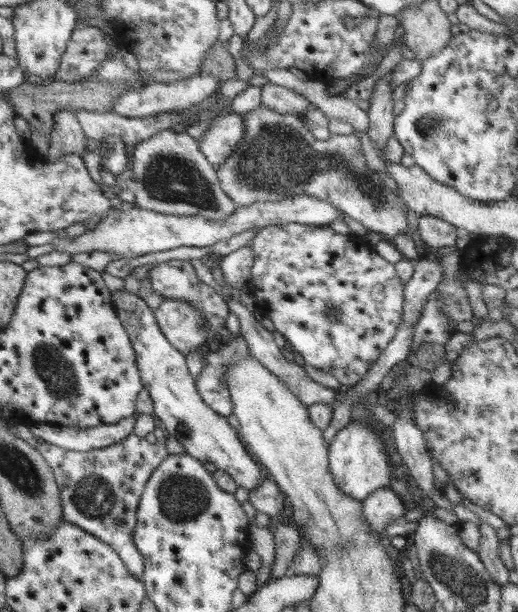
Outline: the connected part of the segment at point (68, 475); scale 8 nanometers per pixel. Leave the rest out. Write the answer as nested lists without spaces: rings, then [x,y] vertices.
[[[133,433],[112,446],[87,452],[40,443],[36,449],[52,468],[59,486],[63,519],[106,542],[121,557],[125,567],[138,580],[142,580],[143,557],[132,536],[137,524],[136,512],[151,473],[163,462],[168,450],[163,445],[151,444],[146,438]]]

